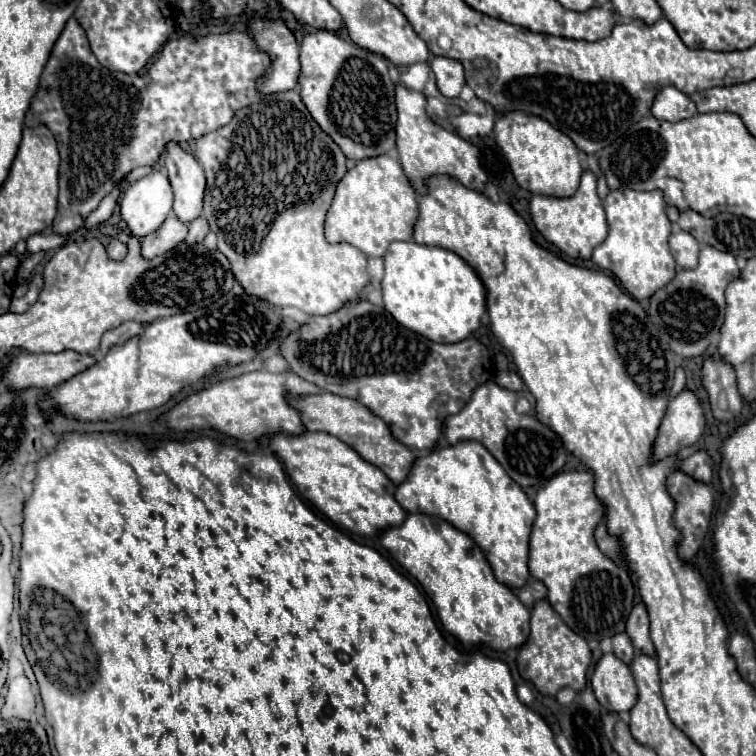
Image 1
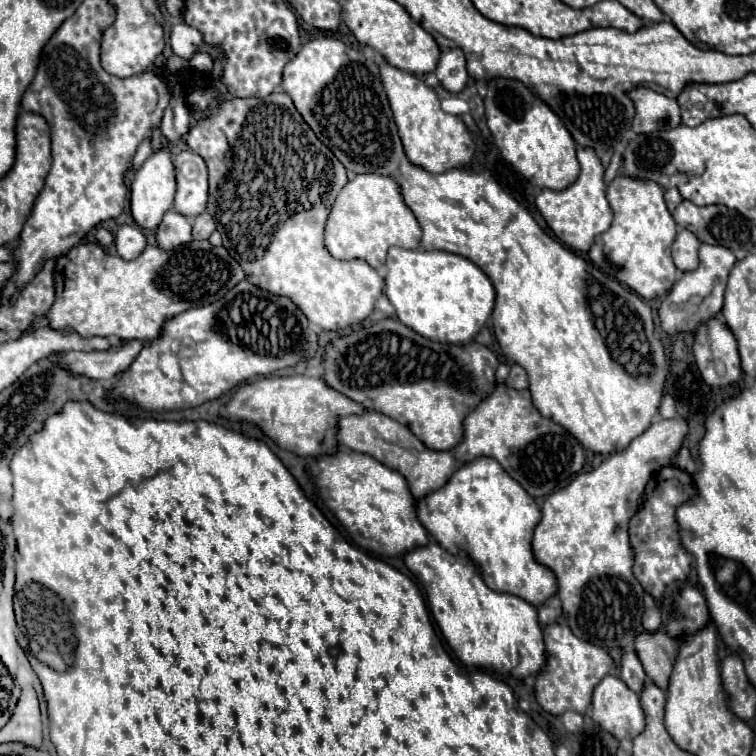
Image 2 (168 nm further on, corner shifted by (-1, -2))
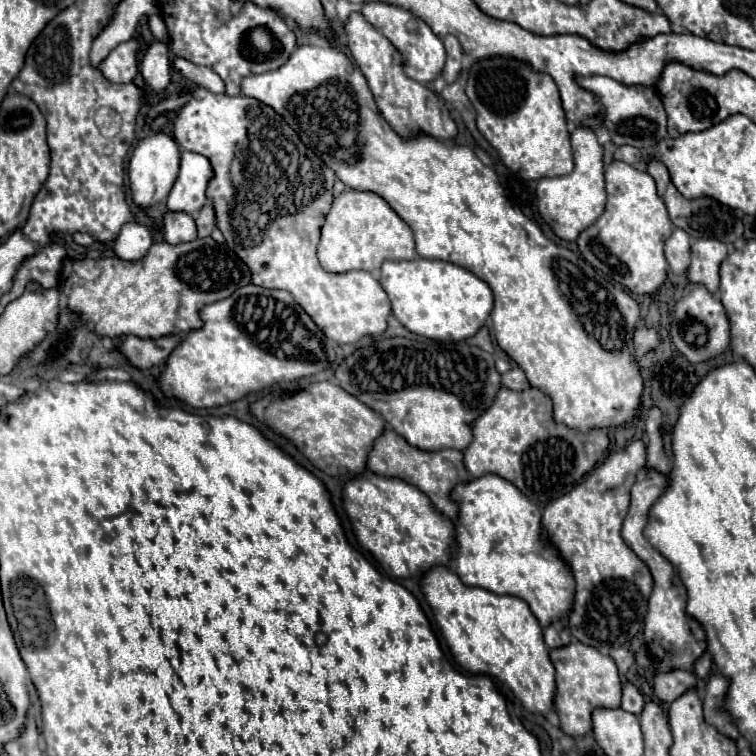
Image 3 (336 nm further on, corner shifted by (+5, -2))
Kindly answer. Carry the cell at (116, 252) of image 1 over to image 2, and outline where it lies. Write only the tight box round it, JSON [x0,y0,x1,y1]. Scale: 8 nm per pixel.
[116,225,146,259]

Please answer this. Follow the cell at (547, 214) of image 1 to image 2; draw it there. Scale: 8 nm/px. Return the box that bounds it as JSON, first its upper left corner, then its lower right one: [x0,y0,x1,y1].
[536,147,612,253]

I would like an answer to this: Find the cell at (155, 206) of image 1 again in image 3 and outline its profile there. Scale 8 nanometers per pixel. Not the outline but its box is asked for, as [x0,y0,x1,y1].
[128,131,180,207]

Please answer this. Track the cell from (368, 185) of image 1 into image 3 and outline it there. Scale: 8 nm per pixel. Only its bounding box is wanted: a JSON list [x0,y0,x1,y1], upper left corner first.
[318,189,416,273]

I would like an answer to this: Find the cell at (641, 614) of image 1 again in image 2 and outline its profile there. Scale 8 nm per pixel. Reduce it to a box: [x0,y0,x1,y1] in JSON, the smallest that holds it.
[634,629,678,687]

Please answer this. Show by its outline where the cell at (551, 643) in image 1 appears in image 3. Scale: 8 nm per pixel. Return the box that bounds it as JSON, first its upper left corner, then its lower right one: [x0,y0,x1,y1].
[550,643,622,737]

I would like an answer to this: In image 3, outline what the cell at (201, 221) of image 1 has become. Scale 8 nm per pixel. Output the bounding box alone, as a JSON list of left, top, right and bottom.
[194,203,216,237]

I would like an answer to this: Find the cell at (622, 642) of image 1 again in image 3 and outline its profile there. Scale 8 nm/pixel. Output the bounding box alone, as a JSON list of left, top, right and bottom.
[622,683,644,715]

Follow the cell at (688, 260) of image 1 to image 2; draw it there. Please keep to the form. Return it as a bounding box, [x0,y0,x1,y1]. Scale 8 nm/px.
[672,229,700,271]

